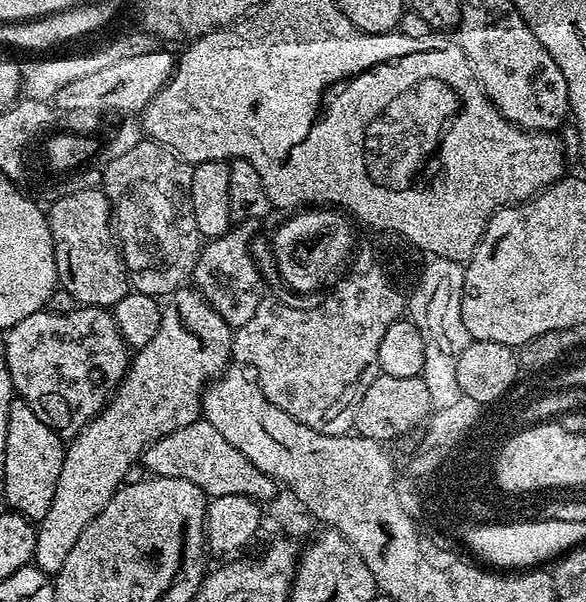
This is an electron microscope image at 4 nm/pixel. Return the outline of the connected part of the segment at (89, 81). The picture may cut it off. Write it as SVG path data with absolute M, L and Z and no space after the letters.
M162 49L142 53L137 57L125 57L115 61L114 64L104 66L94 74L88 74L87 77L72 82L71 85L64 86L56 95L56 110L61 113L70 111L140 113L153 100L159 88L172 77L174 66L175 55Z

